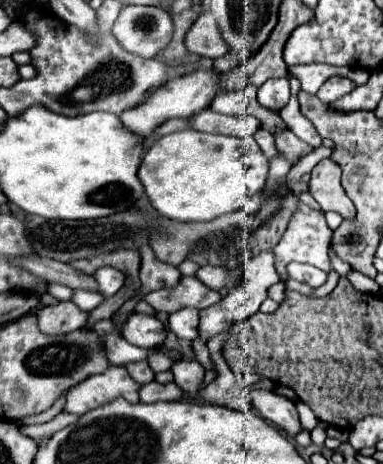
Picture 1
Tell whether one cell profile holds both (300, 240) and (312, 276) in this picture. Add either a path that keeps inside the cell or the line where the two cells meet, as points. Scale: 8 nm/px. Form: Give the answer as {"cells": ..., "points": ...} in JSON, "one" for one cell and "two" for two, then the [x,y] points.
{"cells":"two","points":[[290,278],[287,271],[287,267],[294,262],[309,264],[318,267],[319,269],[326,271],[328,274]]}

